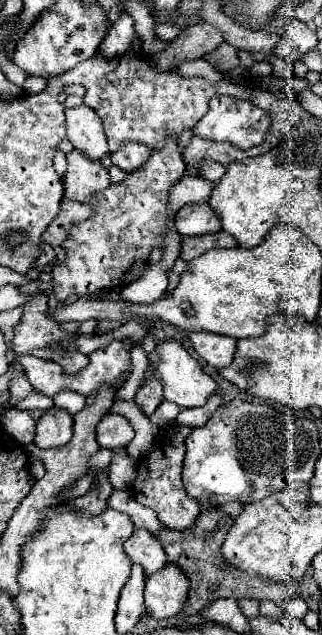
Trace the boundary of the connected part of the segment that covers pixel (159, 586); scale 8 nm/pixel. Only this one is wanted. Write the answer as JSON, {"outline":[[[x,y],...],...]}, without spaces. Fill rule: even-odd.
{"outline":[[[165,564],[145,584],[145,608],[153,618],[177,616],[187,600],[187,576],[175,564]]]}

